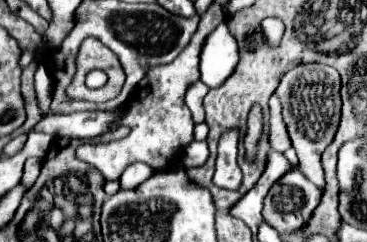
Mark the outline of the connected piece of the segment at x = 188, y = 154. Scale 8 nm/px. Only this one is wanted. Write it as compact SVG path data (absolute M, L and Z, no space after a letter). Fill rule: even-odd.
M192 142L192 146L188 146L182 154L182 164L184 168L198 168L204 166L204 162L208 160L208 144L206 142Z

